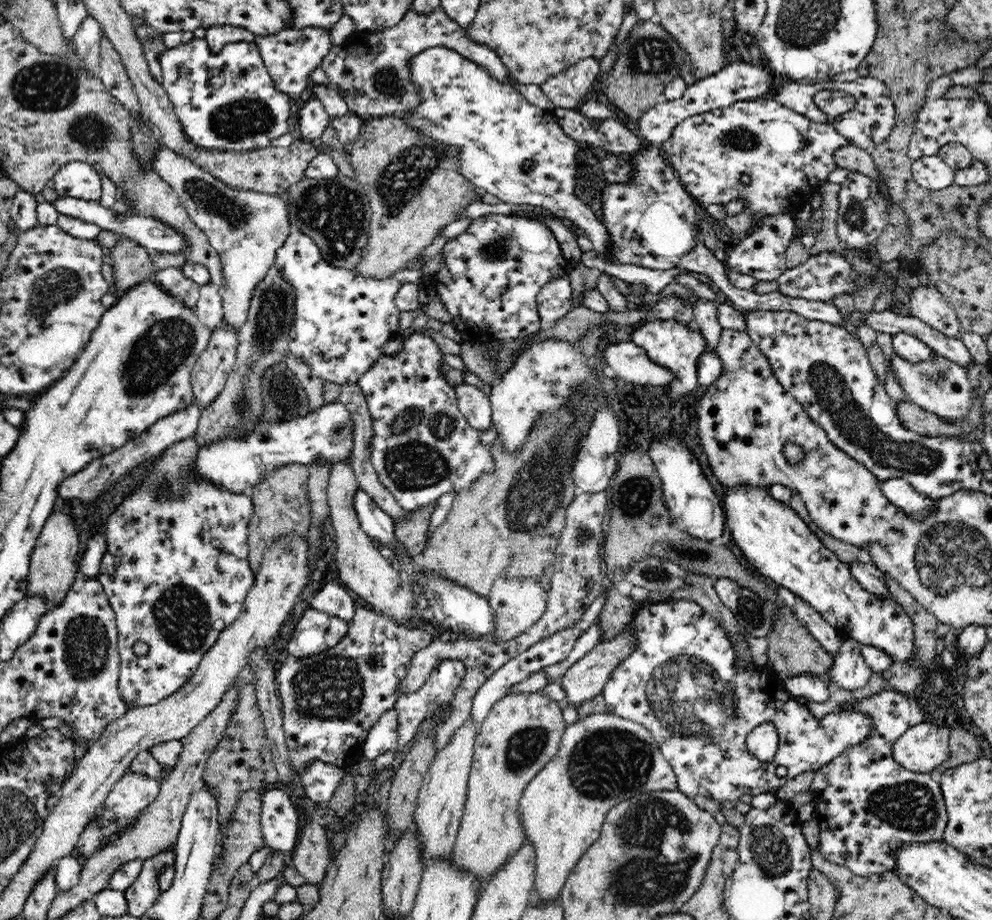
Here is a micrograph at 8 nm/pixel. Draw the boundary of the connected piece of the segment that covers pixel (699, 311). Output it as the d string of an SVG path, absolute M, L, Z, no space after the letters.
M700 299L700 302L692 304L691 325L703 333L707 341L707 352L715 352L723 328L719 323L717 306L714 306L708 299Z

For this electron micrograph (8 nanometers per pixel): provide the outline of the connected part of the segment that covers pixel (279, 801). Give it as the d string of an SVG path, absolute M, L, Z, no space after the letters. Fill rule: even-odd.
M278 787L261 794L261 799L260 826L264 835L264 844L289 855L299 839L298 811L288 791Z

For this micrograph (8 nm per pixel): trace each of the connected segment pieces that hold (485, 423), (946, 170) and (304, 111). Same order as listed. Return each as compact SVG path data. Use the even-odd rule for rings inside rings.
M466 383L455 386L457 403L464 418L476 430L488 430L493 423L491 402L488 396L478 388L471 388Z
M937 155L922 156L920 160L913 160L911 164L913 179L922 188L933 192L939 192L954 185L955 171Z
M305 97L301 101L297 124L299 124L301 136L307 142L318 144L322 133L330 125L331 117L324 109L320 100Z

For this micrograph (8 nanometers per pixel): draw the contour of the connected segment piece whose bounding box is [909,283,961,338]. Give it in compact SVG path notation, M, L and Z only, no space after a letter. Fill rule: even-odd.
M929 283L928 286L918 286L911 292L911 315L948 337L956 337L961 326L957 312L944 300L944 296L937 292L934 285Z

